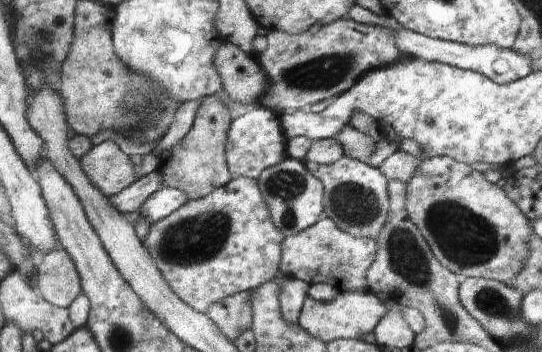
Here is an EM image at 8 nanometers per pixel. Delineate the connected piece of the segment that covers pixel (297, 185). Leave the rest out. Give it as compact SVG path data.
M287 158L260 172L256 181L266 205L270 208L271 220L284 238L309 228L323 216L324 184L309 172L305 162Z

